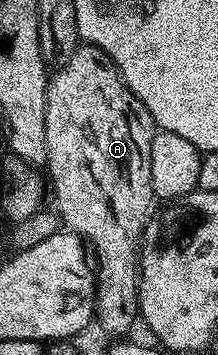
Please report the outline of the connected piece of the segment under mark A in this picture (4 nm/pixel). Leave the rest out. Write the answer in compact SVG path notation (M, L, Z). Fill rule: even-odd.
M84 43L77 51L73 54L73 58L69 60L69 62L61 69L58 69L48 79L47 81L47 118L45 120L45 144L47 146L47 159L45 161L45 172L49 177L49 188L53 193L55 191L55 204L54 207L57 209L58 218L70 231L75 232L77 235L83 237L84 241L89 245L90 251L93 253L94 263L97 265L97 271L95 272L95 314L94 319L97 321L97 324L100 324L101 327L104 328L105 331L108 332L109 335L115 336L111 338L123 338L126 332L131 332L135 328L135 320L140 319L139 315L139 253L141 251L141 241L143 238L143 230L148 227L149 220L147 220L147 215L151 212L151 200L154 201L156 199L155 191L153 190L153 186L151 185L151 151L153 150L153 138L156 134L155 121L152 120L151 115L149 114L149 110L145 110L145 106L141 101L134 96L134 94L129 90L129 86L123 80L123 77L119 75L118 71L110 63L108 63L107 56L103 53L100 48L96 48L95 45Z

